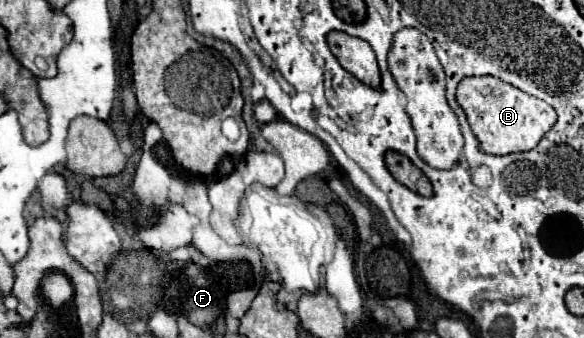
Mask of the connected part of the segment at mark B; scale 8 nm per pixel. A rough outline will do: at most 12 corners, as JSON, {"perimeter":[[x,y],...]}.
{"perimeter":[[489,75],[457,101],[481,149],[533,149],[557,121],[545,101]]}

